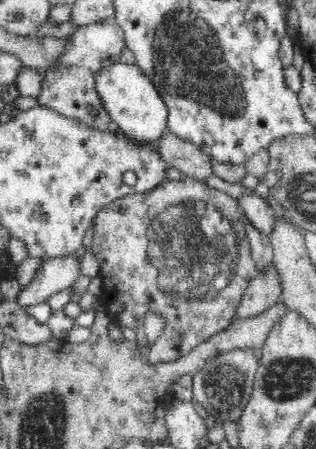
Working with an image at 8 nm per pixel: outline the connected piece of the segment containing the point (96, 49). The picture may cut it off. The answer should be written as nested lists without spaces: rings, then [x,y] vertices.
[[[114,18],[88,23],[71,36],[59,64],[88,67],[96,73],[102,67],[118,63],[124,47],[123,29]]]

